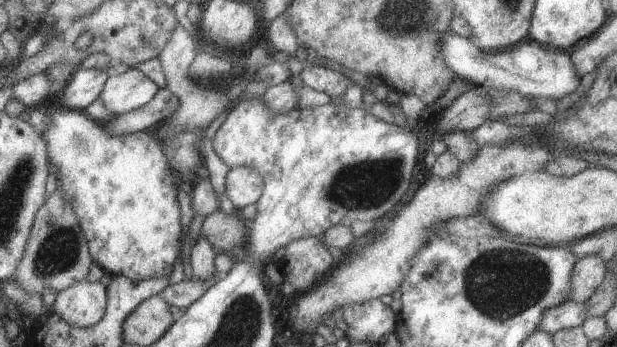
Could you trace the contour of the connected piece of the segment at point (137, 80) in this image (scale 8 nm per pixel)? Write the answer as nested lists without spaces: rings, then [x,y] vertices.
[[[132,68],[116,76],[110,75],[99,97],[102,98],[110,117],[117,117],[144,106],[159,90],[141,70]]]

